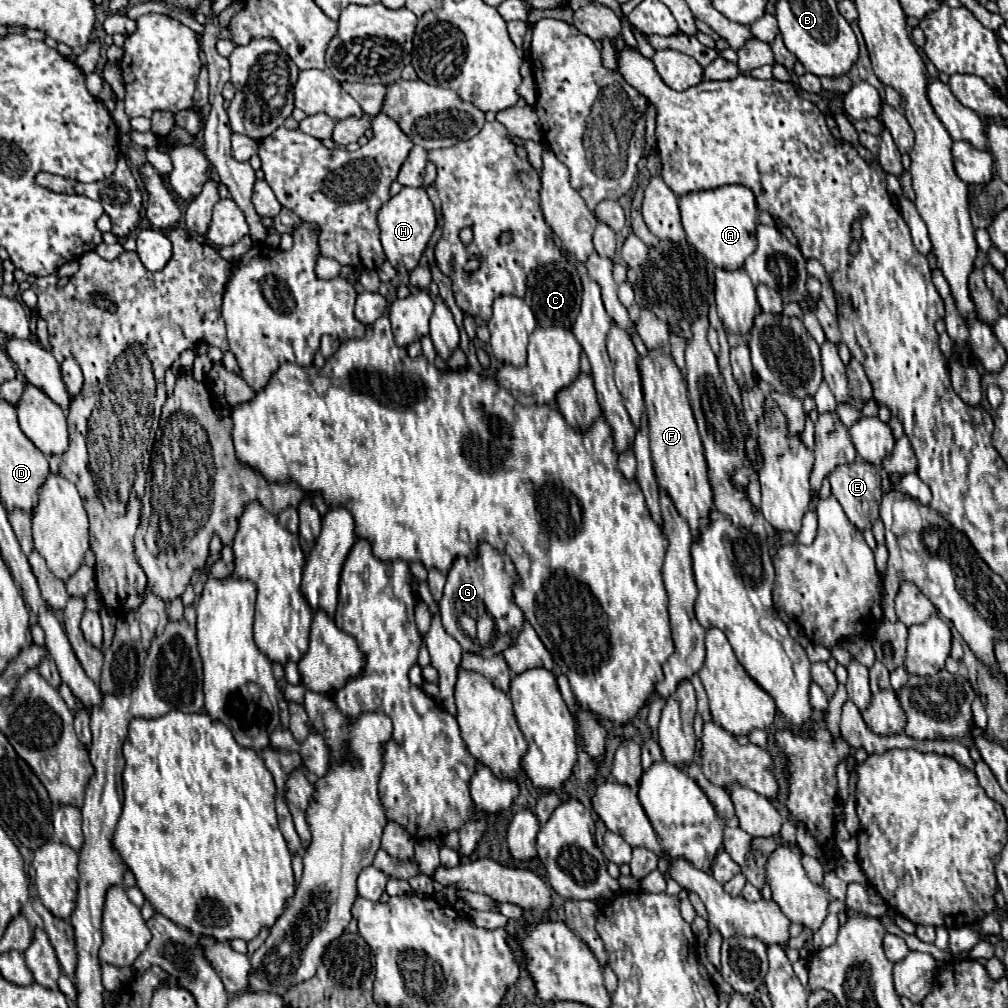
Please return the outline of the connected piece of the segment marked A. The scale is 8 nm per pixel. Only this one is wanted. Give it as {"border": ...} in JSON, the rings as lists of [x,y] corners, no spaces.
{"border":[[[724,185],[720,189],[696,191],[680,197],[680,215],[688,241],[716,267],[734,271],[756,251],[758,207],[754,193],[744,185]]]}

